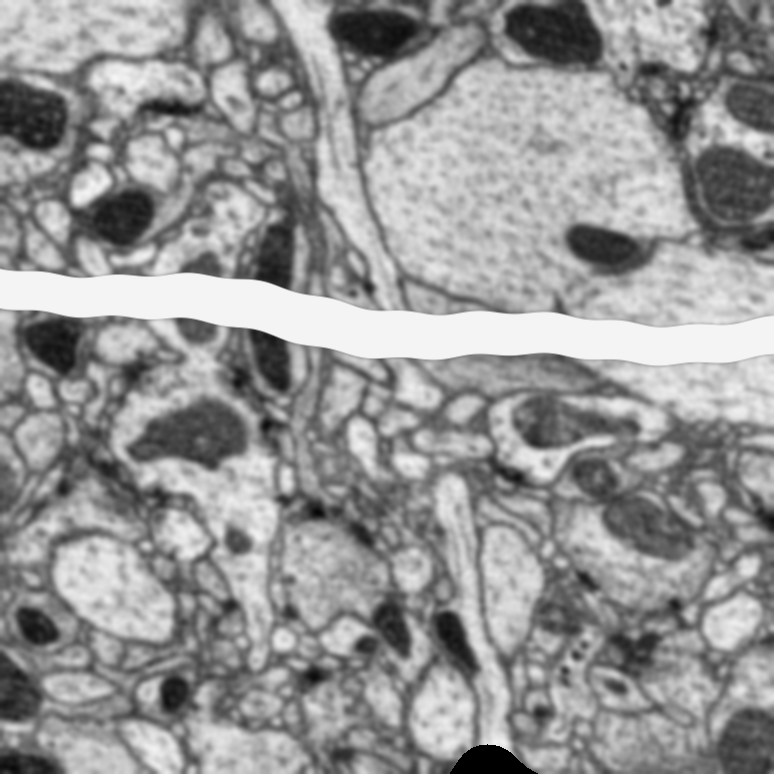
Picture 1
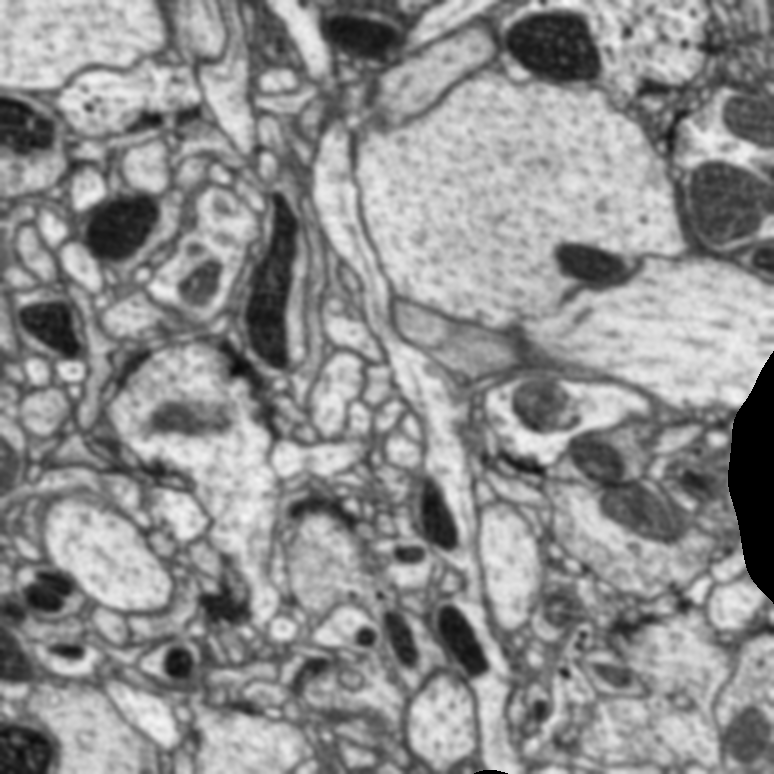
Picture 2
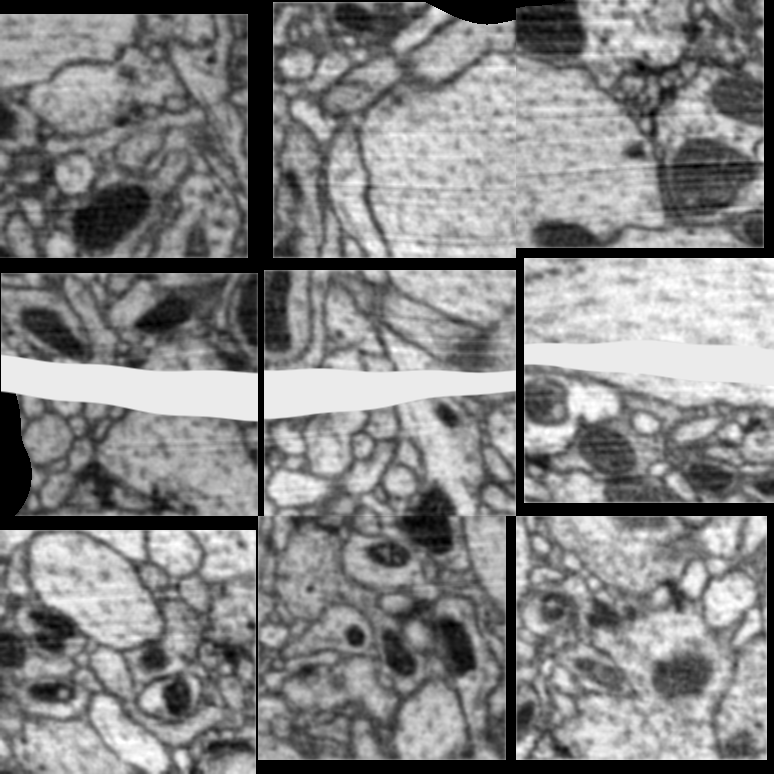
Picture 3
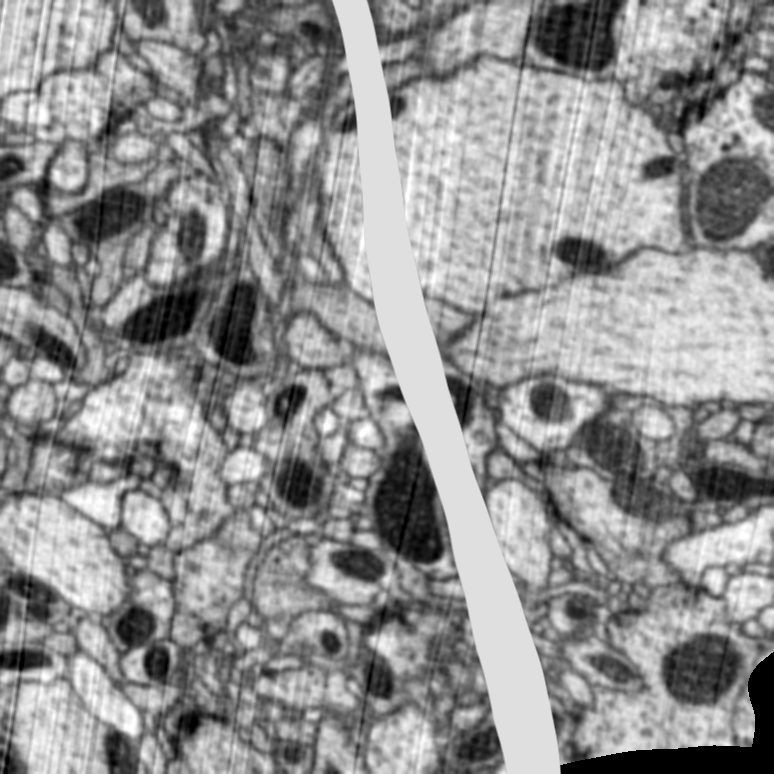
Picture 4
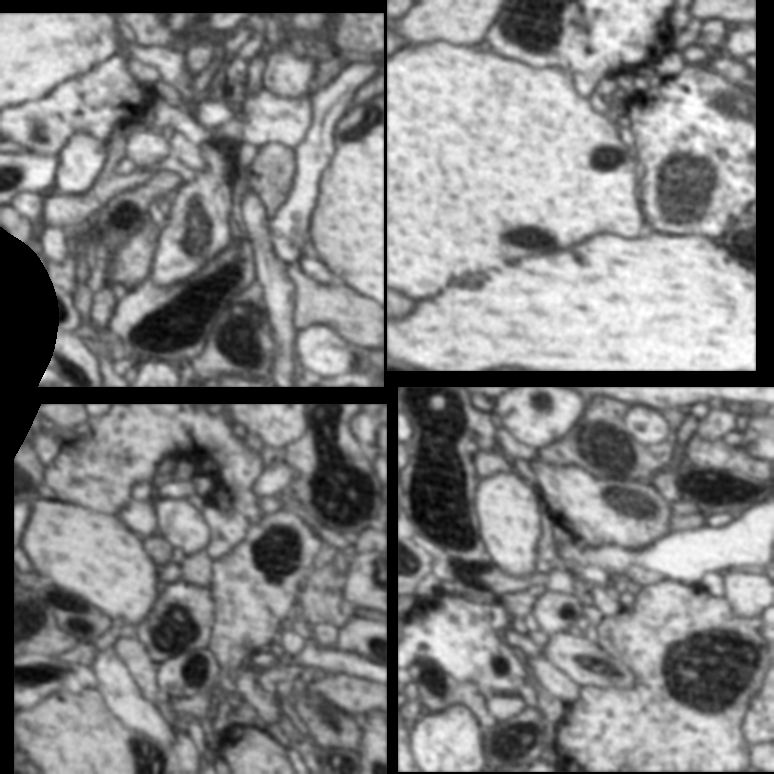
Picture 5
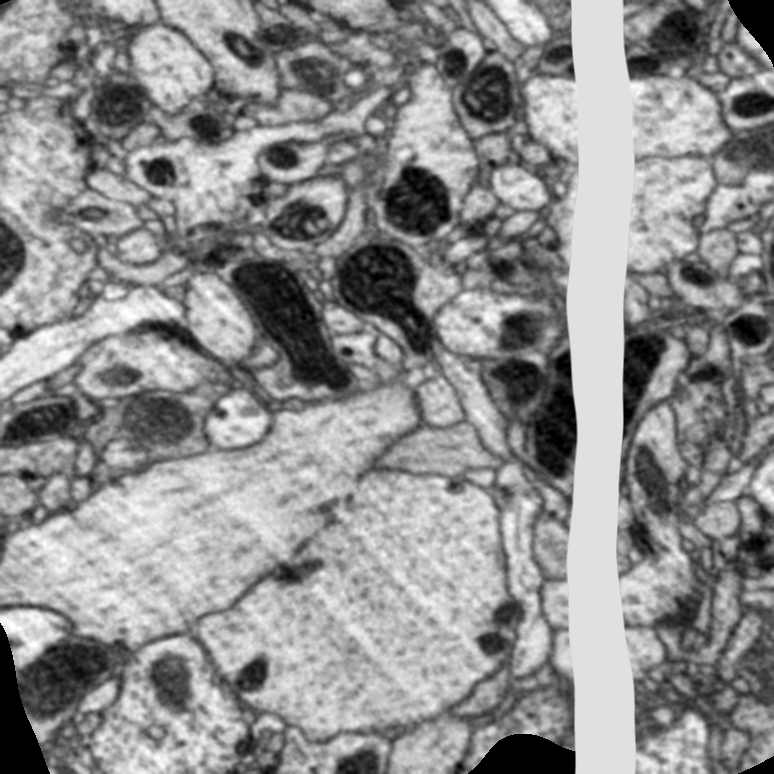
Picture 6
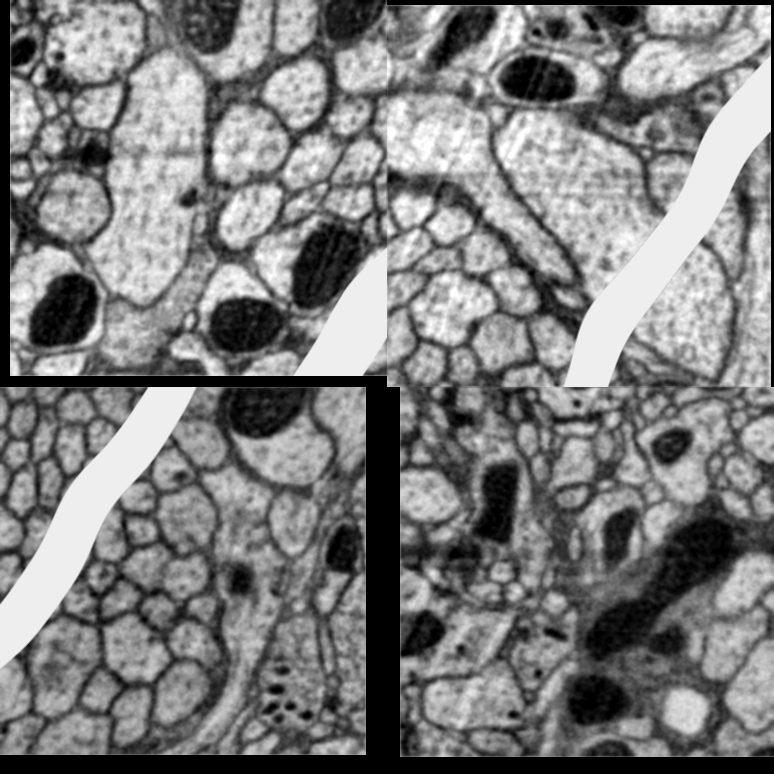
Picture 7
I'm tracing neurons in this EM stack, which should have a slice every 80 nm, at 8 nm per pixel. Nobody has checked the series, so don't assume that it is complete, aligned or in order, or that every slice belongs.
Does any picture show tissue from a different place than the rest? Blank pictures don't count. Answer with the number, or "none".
7

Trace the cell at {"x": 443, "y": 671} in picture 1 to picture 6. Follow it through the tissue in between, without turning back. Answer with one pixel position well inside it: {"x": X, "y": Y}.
{"x": 162, "y": 60}

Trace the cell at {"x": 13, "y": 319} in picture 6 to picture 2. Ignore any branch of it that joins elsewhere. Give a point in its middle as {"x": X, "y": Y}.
{"x": 683, "y": 654}

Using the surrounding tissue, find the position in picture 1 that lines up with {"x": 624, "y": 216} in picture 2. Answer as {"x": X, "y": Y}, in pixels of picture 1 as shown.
{"x": 625, "y": 197}

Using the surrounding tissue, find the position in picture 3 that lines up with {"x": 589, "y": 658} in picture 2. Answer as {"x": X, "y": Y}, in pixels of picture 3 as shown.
{"x": 582, "y": 655}

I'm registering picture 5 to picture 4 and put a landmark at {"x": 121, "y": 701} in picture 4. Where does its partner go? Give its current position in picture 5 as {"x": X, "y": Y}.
{"x": 156, "y": 713}

